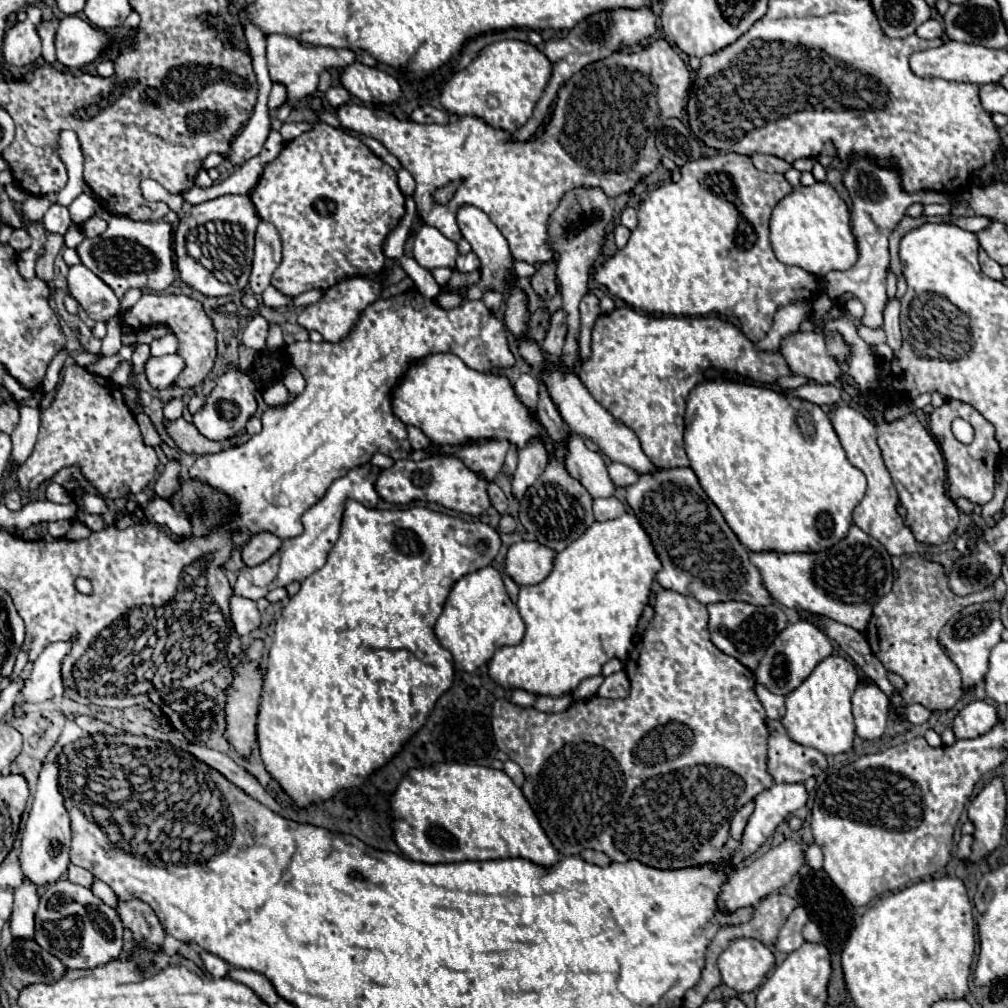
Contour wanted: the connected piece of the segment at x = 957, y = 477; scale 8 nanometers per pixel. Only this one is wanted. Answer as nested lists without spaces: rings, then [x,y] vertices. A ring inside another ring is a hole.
[[[952,399],[952,401],[946,401],[942,407],[936,407],[930,413],[928,427],[930,427],[932,435],[936,437],[936,441],[940,443],[940,449],[942,449],[944,459],[946,459],[946,475],[948,475],[950,497],[952,499],[966,497],[976,505],[986,505],[988,501],[992,501],[994,479],[996,479],[996,471],[1000,465],[1000,445],[996,443],[996,431],[992,427],[992,423],[988,423],[972,405]],[[956,417],[962,417],[964,421],[968,421],[974,427],[974,441],[970,445],[960,443],[952,435],[952,421]]]

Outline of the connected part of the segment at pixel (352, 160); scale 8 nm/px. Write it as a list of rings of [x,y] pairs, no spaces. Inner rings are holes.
[[[324,121],[288,141],[280,155],[264,167],[258,185],[250,193],[260,219],[272,223],[284,245],[284,259],[272,275],[272,285],[286,295],[300,295],[308,289],[330,289],[344,277],[380,273],[384,269],[384,239],[406,215],[406,199],[398,187],[392,167],[378,159],[358,137],[344,133]]]

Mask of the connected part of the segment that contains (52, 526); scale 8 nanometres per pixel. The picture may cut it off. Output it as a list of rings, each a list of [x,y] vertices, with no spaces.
[[[66,519],[66,521],[56,521],[56,523],[48,523],[48,531],[52,537],[62,537],[66,535],[68,531],[72,529],[72,521]]]

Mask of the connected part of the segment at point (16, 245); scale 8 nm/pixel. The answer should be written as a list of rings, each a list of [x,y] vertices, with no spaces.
[[[18,229],[12,233],[10,237],[10,247],[20,253],[20,251],[26,251],[30,247],[30,235],[24,231],[24,229]]]

